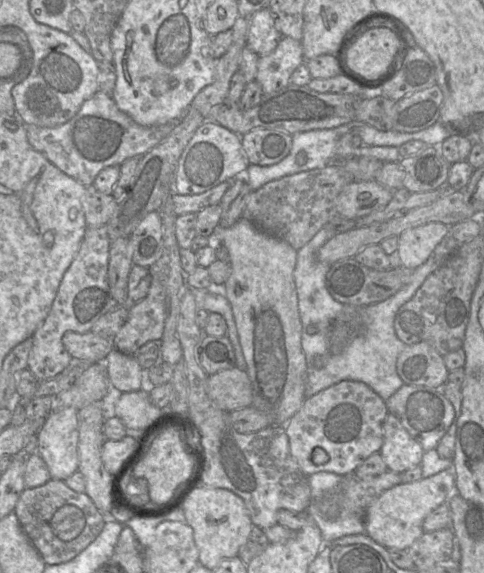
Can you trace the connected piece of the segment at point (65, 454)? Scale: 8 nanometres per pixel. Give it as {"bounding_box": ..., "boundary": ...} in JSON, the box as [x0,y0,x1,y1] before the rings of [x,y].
{"bounding_box":[37,407,78,480],"boundary":[[[54,407],[37,432],[37,453],[45,461],[52,479],[65,480],[78,471],[78,410]]]}

